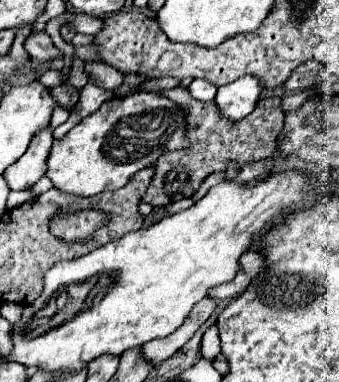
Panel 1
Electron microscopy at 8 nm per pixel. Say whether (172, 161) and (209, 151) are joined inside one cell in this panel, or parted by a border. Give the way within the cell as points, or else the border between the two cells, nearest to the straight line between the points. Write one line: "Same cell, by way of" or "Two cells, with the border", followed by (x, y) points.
Same cell, by way of (189, 166), (204, 153)

